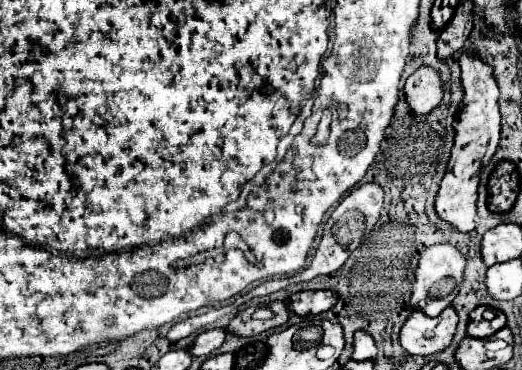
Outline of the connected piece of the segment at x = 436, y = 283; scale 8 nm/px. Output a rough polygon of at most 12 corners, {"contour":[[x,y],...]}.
{"contour":[[452,244],[426,248],[410,306],[440,316],[464,280],[466,256]]}

